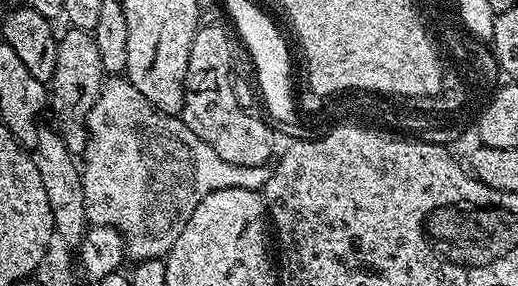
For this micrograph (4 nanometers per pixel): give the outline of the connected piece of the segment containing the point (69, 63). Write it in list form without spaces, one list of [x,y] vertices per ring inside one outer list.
[[[69,28],[59,34],[56,46],[58,59],[54,63],[54,75],[50,82],[50,113],[56,133],[66,143],[66,151],[73,155],[83,154],[88,145],[88,116],[90,107],[98,99],[106,80],[102,67],[102,55],[98,55],[98,43],[86,29]]]

